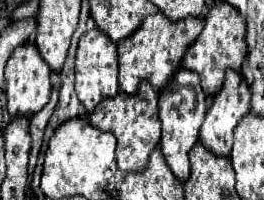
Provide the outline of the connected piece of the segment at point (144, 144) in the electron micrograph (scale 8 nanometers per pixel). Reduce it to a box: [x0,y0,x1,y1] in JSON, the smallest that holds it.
[87,80,161,174]

